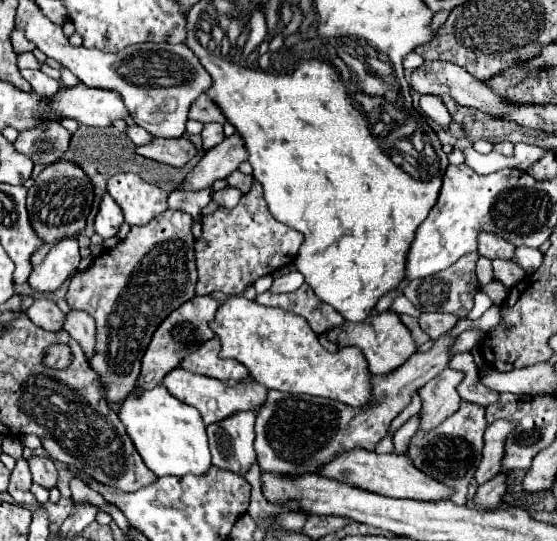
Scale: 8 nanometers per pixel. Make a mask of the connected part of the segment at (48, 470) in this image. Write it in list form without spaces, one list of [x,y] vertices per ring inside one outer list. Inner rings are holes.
[[[32,455],[28,459],[28,465],[30,465],[30,473],[32,473],[32,479],[34,483],[50,489],[56,485],[56,467],[54,467],[54,461],[50,457],[42,457],[42,455]]]

